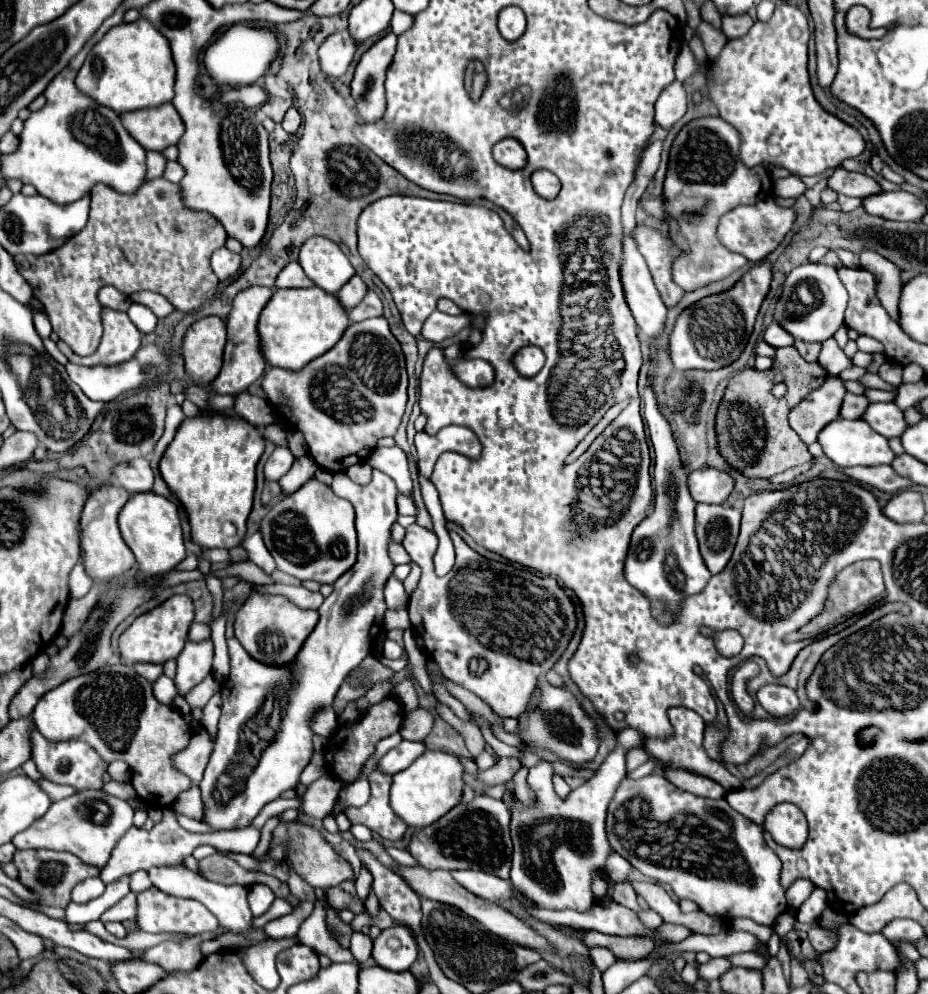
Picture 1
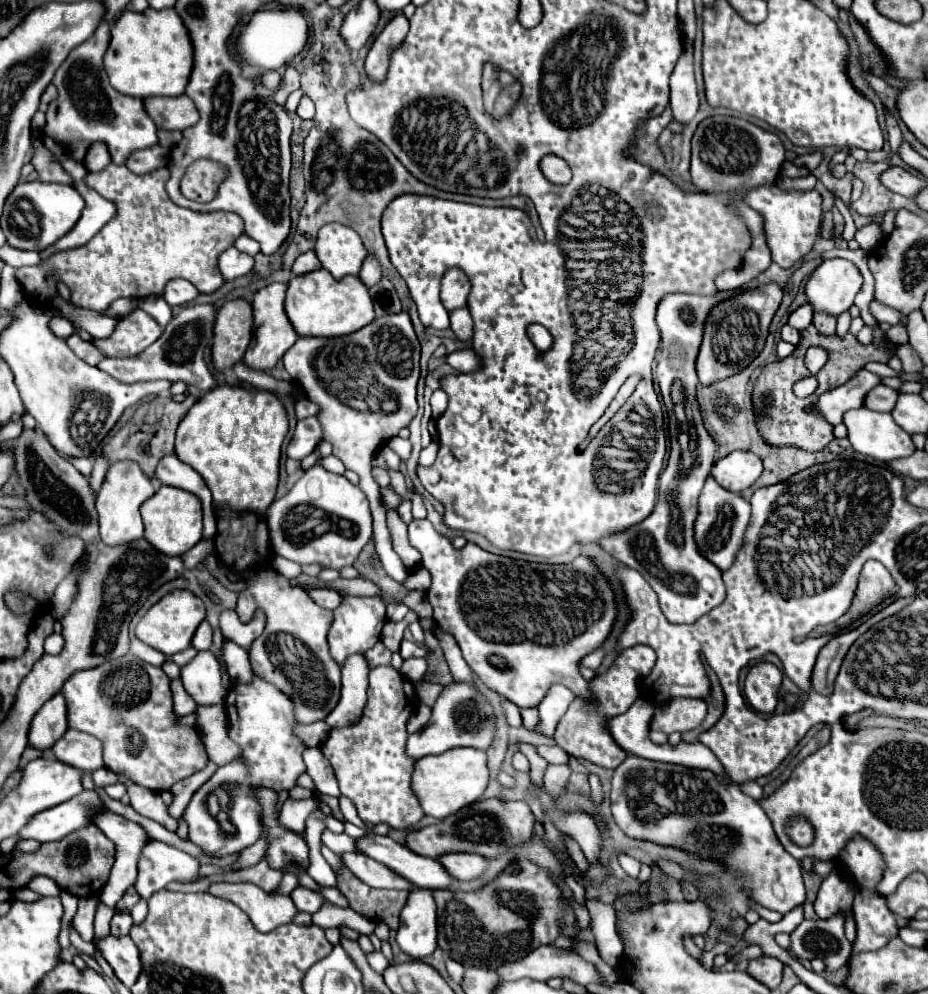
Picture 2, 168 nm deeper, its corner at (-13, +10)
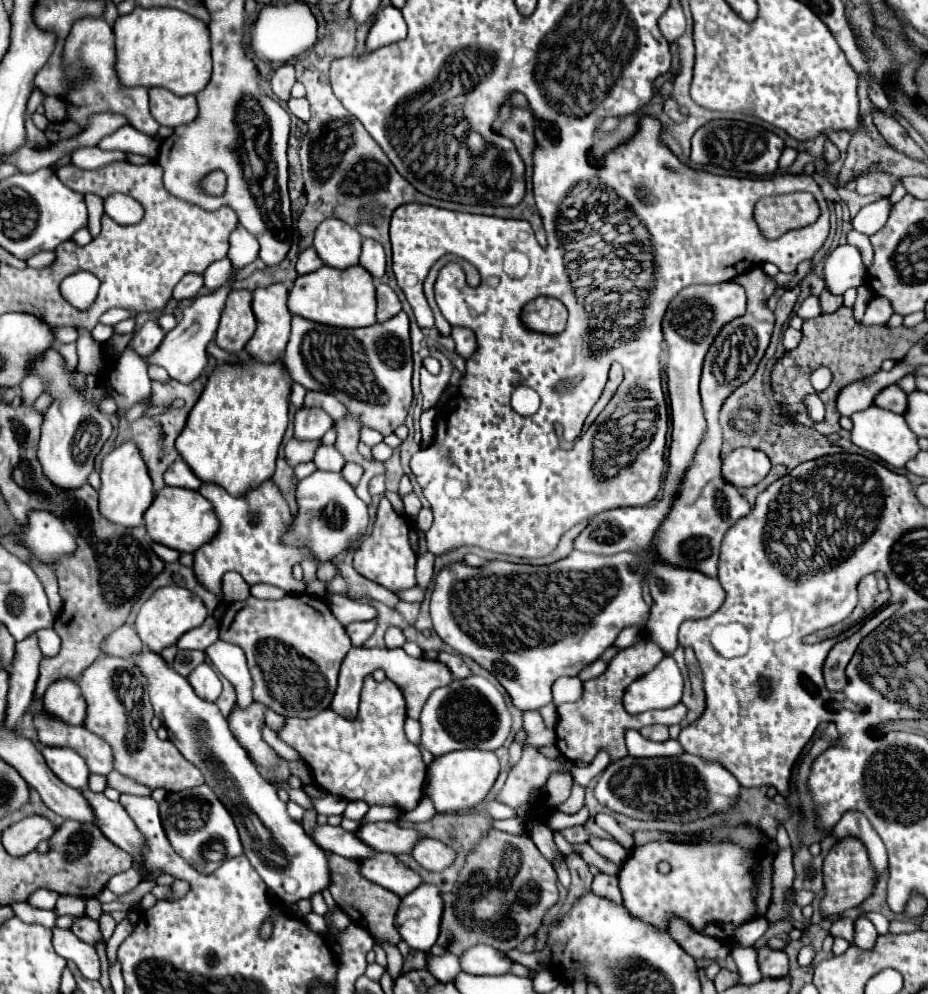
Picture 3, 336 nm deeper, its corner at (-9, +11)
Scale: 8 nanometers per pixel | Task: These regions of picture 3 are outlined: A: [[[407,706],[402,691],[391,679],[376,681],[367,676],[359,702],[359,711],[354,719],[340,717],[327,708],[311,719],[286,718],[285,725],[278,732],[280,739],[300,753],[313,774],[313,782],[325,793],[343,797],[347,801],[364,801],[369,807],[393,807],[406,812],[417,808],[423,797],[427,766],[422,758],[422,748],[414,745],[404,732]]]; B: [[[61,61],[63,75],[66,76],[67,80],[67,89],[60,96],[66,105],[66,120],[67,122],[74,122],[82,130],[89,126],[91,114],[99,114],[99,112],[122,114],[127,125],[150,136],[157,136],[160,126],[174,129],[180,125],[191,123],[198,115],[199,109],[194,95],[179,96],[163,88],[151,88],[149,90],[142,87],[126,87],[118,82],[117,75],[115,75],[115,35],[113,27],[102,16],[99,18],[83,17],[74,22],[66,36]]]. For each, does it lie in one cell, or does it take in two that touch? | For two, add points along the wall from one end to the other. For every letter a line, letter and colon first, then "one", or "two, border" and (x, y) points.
A: one
B: two, border (149, 90), (148, 110), (160, 125)

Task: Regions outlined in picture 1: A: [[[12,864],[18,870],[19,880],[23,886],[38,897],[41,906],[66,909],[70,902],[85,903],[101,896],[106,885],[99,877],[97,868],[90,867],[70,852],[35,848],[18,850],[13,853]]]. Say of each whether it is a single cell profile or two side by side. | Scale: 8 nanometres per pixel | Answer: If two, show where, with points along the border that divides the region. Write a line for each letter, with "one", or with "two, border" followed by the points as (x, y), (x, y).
A: two, border (98, 876), (87, 877), (80, 882), (71, 891), (72, 900)

